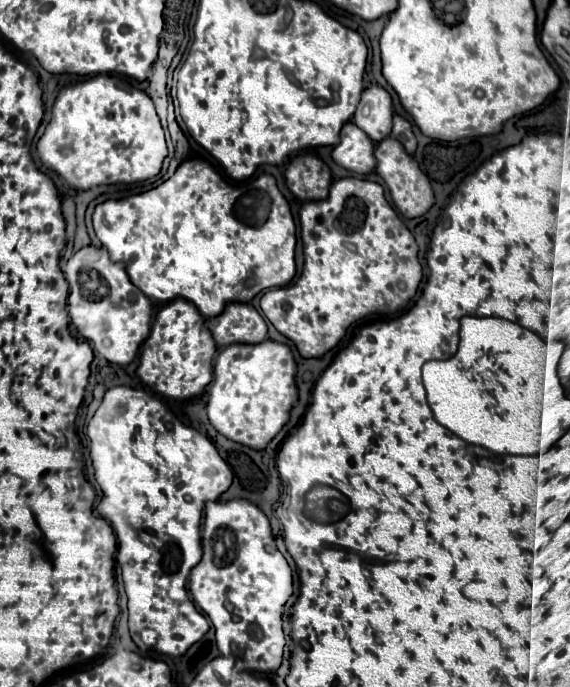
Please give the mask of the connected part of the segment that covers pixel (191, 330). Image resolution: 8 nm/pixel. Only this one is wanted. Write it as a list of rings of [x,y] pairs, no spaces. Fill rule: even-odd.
[[[184,299],[168,301],[156,315],[152,331],[140,351],[140,379],[156,393],[172,399],[190,399],[200,395],[212,381],[212,359],[216,343],[200,311]]]

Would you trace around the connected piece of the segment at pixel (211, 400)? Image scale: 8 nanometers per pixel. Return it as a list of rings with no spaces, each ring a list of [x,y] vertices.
[[[266,339],[256,345],[232,343],[218,351],[214,361],[214,381],[208,391],[208,419],[224,437],[264,449],[288,421],[290,409],[298,399],[296,371],[292,349],[286,343]]]

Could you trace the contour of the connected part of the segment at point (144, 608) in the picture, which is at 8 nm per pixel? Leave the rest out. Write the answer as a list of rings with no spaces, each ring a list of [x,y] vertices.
[[[126,385],[110,387],[94,417],[90,419],[86,435],[90,437],[90,455],[96,481],[104,493],[98,513],[112,525],[118,537],[116,561],[122,567],[122,579],[128,595],[130,635],[134,643],[146,651],[140,631],[154,629],[158,633],[154,649],[164,655],[180,657],[210,629],[208,617],[200,613],[190,599],[186,581],[190,569],[202,559],[200,519],[204,503],[216,501],[230,487],[232,471],[220,457],[218,449],[202,433],[184,425],[154,393],[144,389]]]

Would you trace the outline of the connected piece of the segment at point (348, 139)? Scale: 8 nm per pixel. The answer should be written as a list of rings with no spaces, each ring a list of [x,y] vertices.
[[[348,121],[342,127],[340,143],[332,151],[332,159],[348,171],[366,175],[376,165],[374,143],[360,127],[356,127],[352,121]]]

